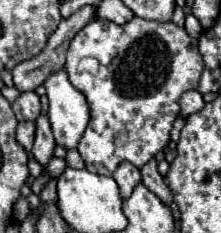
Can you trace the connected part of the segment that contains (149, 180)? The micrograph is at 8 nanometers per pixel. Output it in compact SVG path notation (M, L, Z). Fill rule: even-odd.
M152 159L152 161L148 161L142 169L142 183L152 191L152 193L156 193L164 203L170 203L170 207L172 207L172 213L174 213L174 217L178 217L178 211L176 211L176 205L174 205L174 201L172 201L172 193L170 193L170 189L168 189L168 185L164 183L164 179L162 179L162 175L158 173L158 163L156 163L156 159Z

